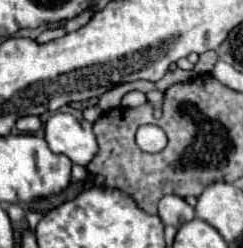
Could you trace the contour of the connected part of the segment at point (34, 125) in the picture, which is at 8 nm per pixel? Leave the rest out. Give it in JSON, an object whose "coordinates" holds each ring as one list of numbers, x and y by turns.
{"coordinates":[[21,117,21,119,17,121,17,129,19,129,21,133,35,133,39,127,41,127,39,117]]}

